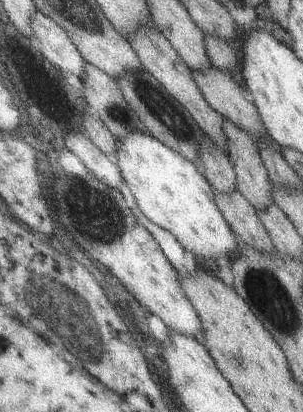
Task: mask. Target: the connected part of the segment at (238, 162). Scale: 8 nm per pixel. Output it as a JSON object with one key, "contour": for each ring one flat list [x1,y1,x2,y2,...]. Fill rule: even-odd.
{"contour":[[223,118,222,128,228,145,227,154,236,173,236,189,255,209,266,208,273,202,271,183,256,141,229,119]]}

